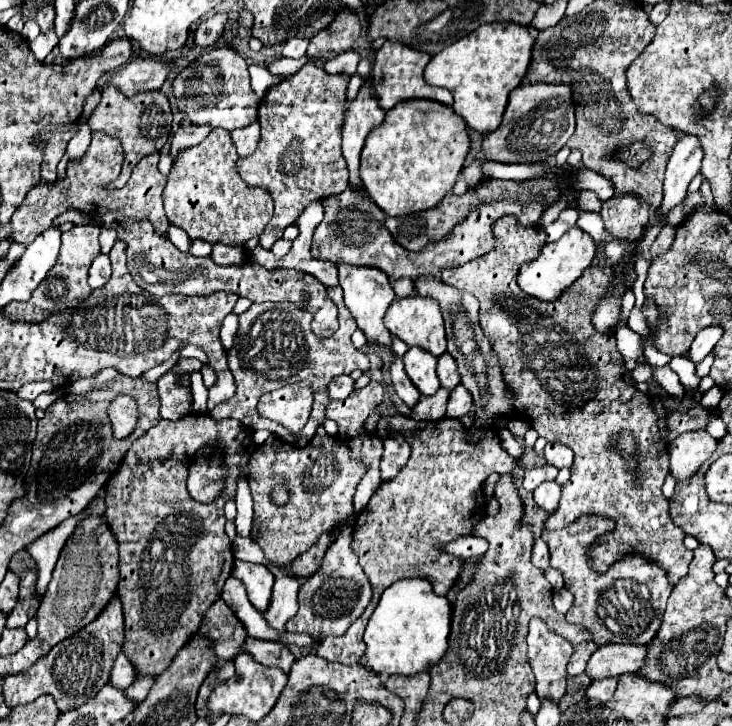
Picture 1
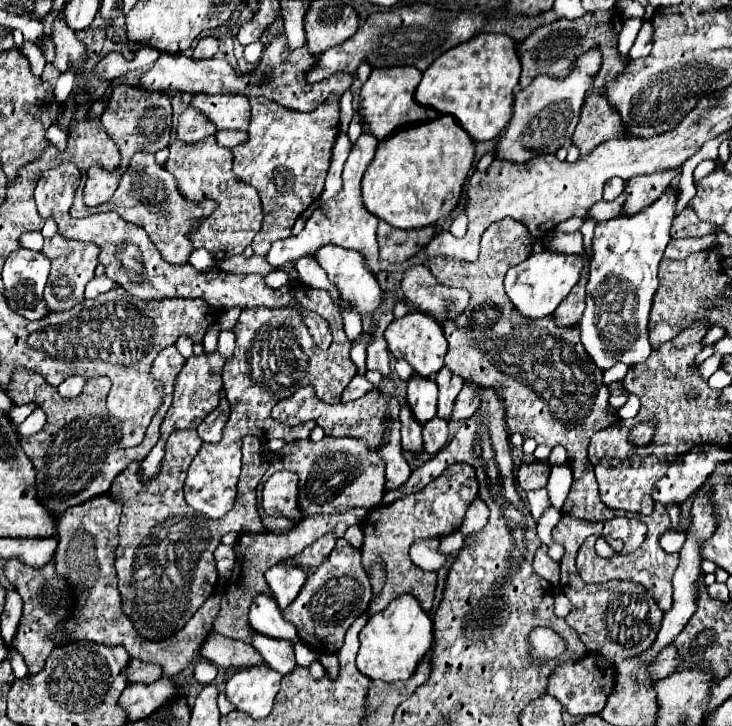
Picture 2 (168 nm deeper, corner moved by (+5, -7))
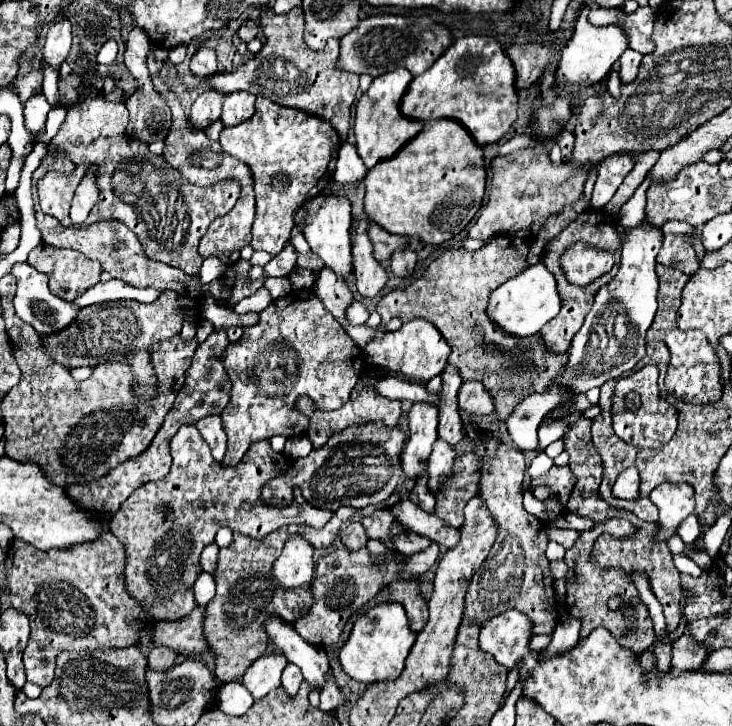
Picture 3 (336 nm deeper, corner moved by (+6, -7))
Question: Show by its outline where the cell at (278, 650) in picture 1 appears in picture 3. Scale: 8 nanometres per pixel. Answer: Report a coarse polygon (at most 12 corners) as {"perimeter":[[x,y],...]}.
{"perimeter":[[205,607],[155,625],[155,645],[199,657],[205,643]]}

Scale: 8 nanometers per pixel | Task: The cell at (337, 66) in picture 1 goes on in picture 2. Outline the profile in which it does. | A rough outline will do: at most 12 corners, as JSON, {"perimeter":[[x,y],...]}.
{"perimeter":[[348,90],[340,100],[339,127],[347,132],[354,115],[352,94]]}

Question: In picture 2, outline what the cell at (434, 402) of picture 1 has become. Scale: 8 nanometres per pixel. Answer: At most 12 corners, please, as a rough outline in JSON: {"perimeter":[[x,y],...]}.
{"perimeter":[[434,419],[422,427],[424,449],[434,457],[448,441],[448,423]]}

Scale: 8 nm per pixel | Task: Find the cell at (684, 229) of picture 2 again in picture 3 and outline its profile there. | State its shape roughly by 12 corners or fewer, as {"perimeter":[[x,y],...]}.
{"perimeter":[[665,235],[657,263],[693,275],[699,269],[695,239]]}

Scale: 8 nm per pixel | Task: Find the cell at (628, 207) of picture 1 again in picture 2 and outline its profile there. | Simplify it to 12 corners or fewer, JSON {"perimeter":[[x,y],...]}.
{"perimeter":[[682,167],[628,181],[622,213],[634,215],[654,203]]}

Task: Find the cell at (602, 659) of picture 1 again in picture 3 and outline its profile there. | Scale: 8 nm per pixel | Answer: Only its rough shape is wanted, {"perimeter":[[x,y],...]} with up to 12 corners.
{"perimeter":[[691,635],[673,643],[671,667],[693,671],[707,651]]}

